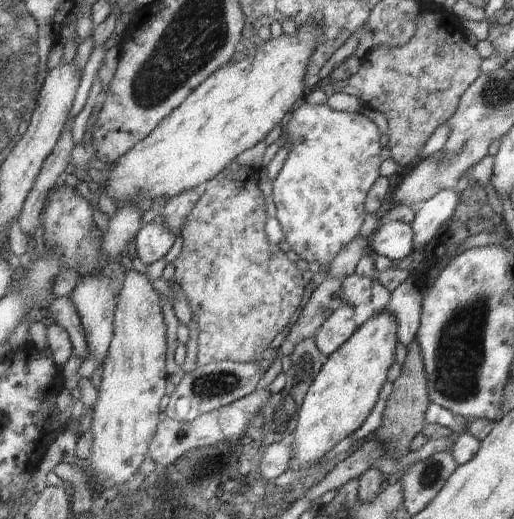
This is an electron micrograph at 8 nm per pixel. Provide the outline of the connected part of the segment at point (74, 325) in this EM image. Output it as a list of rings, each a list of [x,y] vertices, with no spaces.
[[[69,295],[62,297],[52,297],[47,303],[49,316],[52,316],[56,324],[65,328],[70,335],[73,344],[73,354],[78,354],[82,358],[88,359],[86,354],[86,341],[82,319],[72,304]]]

